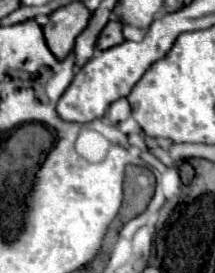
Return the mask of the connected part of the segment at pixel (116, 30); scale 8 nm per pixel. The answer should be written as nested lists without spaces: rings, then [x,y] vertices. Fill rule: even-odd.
[[[110,21],[110,23],[102,29],[96,47],[98,47],[98,49],[110,49],[110,47],[118,45],[120,41],[124,41],[124,37],[122,37],[122,25],[120,25],[118,21]]]

